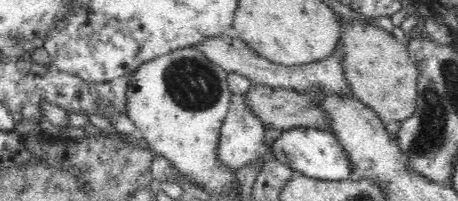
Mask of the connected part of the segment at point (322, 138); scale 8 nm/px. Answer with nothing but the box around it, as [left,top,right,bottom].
[271,126,351,181]

